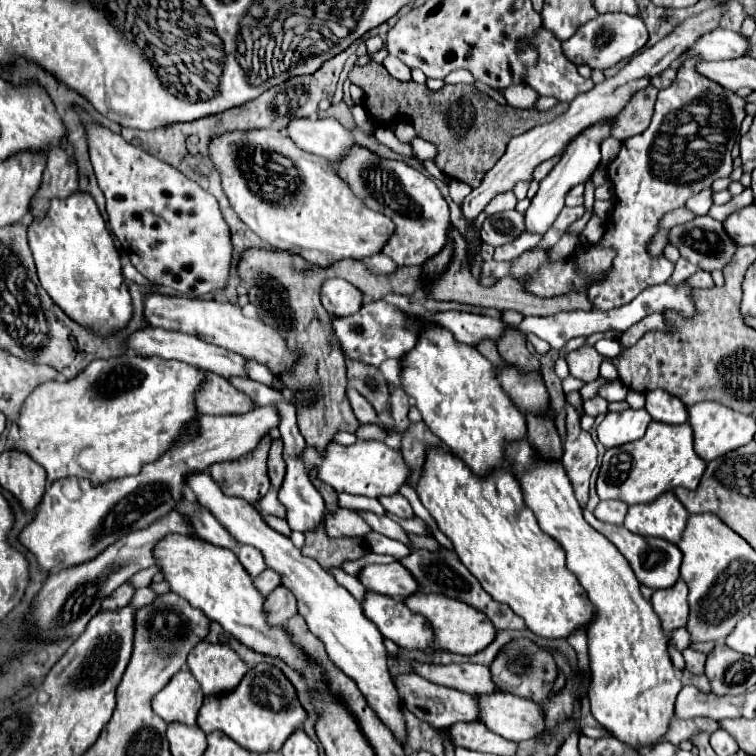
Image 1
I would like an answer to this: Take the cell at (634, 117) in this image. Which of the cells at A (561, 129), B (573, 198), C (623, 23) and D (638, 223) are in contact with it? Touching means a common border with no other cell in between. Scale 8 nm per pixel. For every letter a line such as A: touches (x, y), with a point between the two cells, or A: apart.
A: touches (632, 96)
B: apart
C: apart
D: touches (639, 132)

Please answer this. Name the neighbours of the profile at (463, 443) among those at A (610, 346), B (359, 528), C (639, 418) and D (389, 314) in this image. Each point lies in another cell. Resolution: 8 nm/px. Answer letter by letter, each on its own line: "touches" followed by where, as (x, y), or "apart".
A: apart
B: apart
C: apart
D: touches (412, 347)

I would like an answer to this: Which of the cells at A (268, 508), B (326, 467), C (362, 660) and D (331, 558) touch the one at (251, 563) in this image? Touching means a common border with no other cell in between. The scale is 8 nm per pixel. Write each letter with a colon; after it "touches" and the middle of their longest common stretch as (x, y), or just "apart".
A: apart
B: apart
C: touches (258, 550)
D: apart

